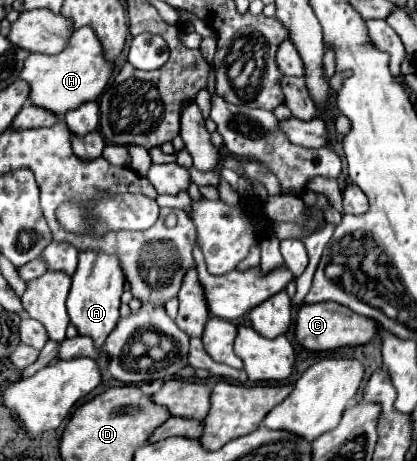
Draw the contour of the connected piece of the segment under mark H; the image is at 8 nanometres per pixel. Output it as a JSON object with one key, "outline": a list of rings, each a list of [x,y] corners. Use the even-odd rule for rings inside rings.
{"outline":[[[81,27],[73,33],[71,43],[57,55],[31,53],[21,71],[21,79],[31,83],[31,101],[39,107],[63,115],[83,101],[95,101],[105,89],[115,63],[105,57],[105,49],[91,27]]]}

